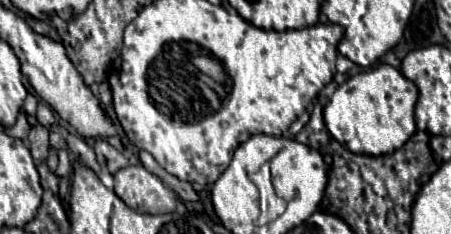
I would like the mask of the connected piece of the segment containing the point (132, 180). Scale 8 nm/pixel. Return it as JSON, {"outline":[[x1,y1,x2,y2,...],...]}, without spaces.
{"outline":[[143,165,125,167,115,173,115,193,139,213,171,213,177,205,177,195,163,181,149,173]]}

